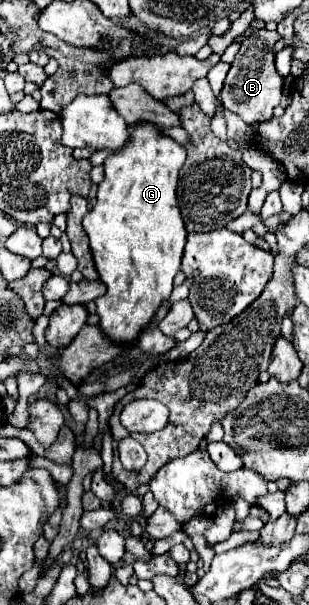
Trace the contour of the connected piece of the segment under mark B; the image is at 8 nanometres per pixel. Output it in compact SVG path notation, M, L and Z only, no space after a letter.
M260 29L256 35L248 37L228 71L228 77L224 81L224 87L220 91L220 101L228 111L234 111L242 121L246 123L262 123L272 119L274 107L280 103L282 95L282 77L276 73L274 67L274 45L280 41L278 31L266 31Z

